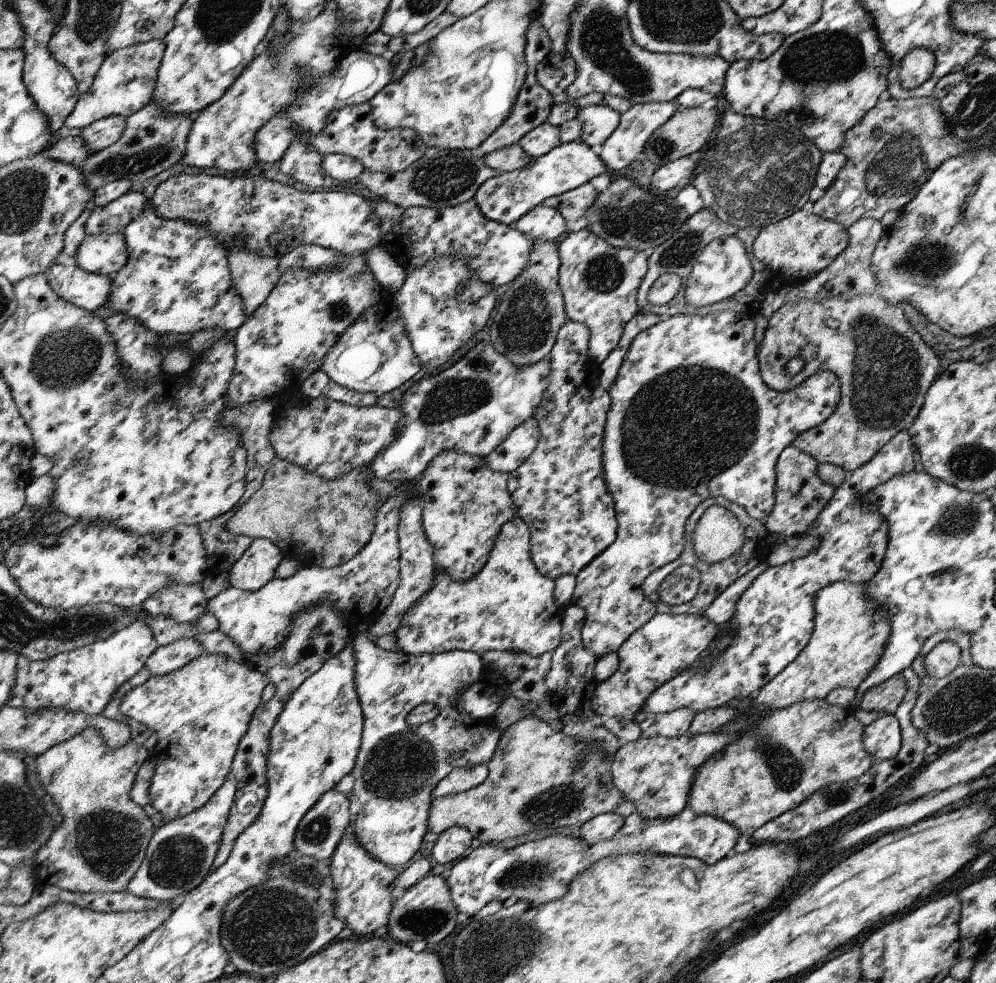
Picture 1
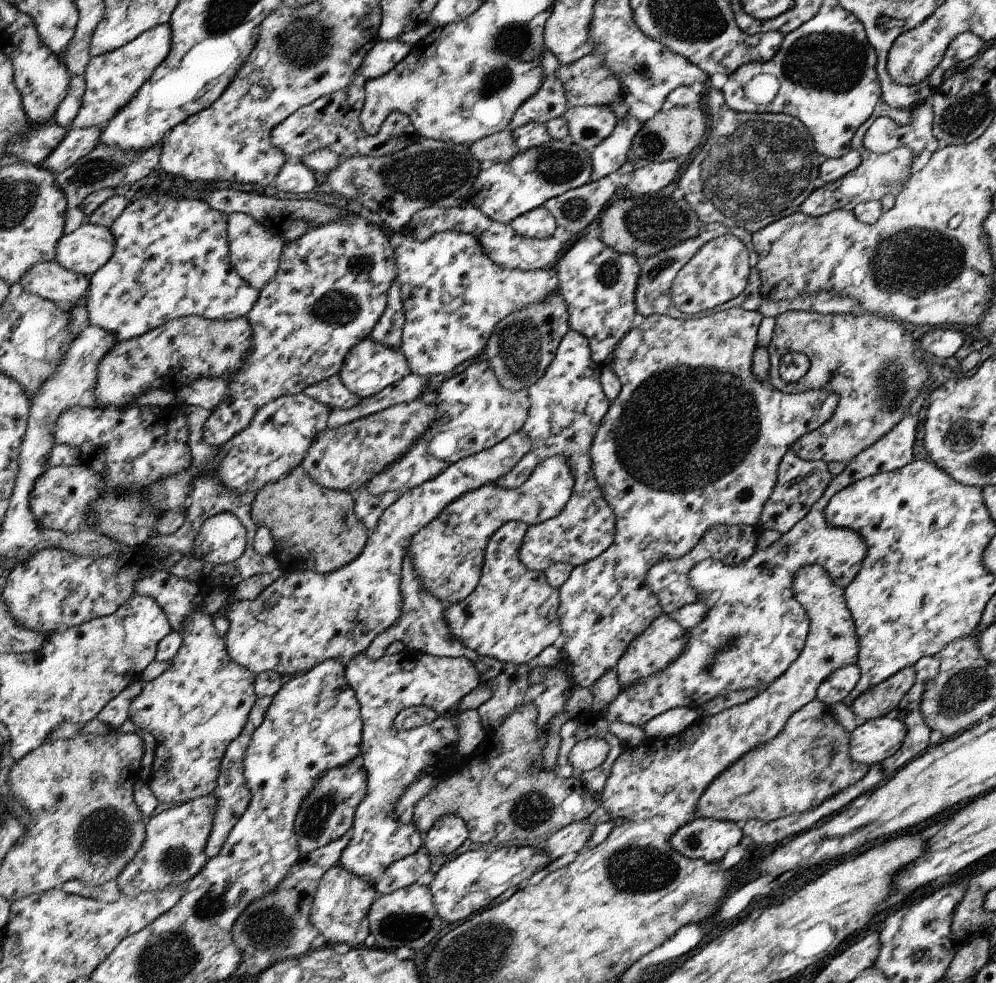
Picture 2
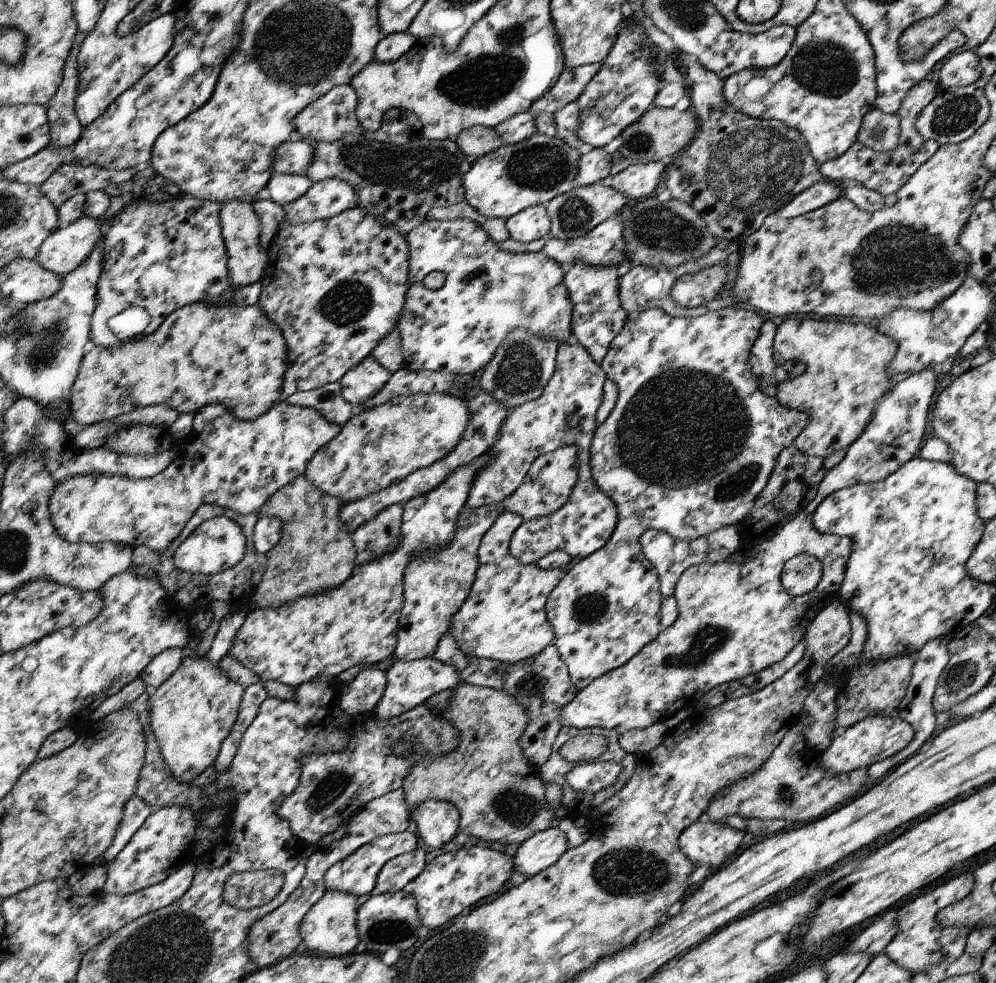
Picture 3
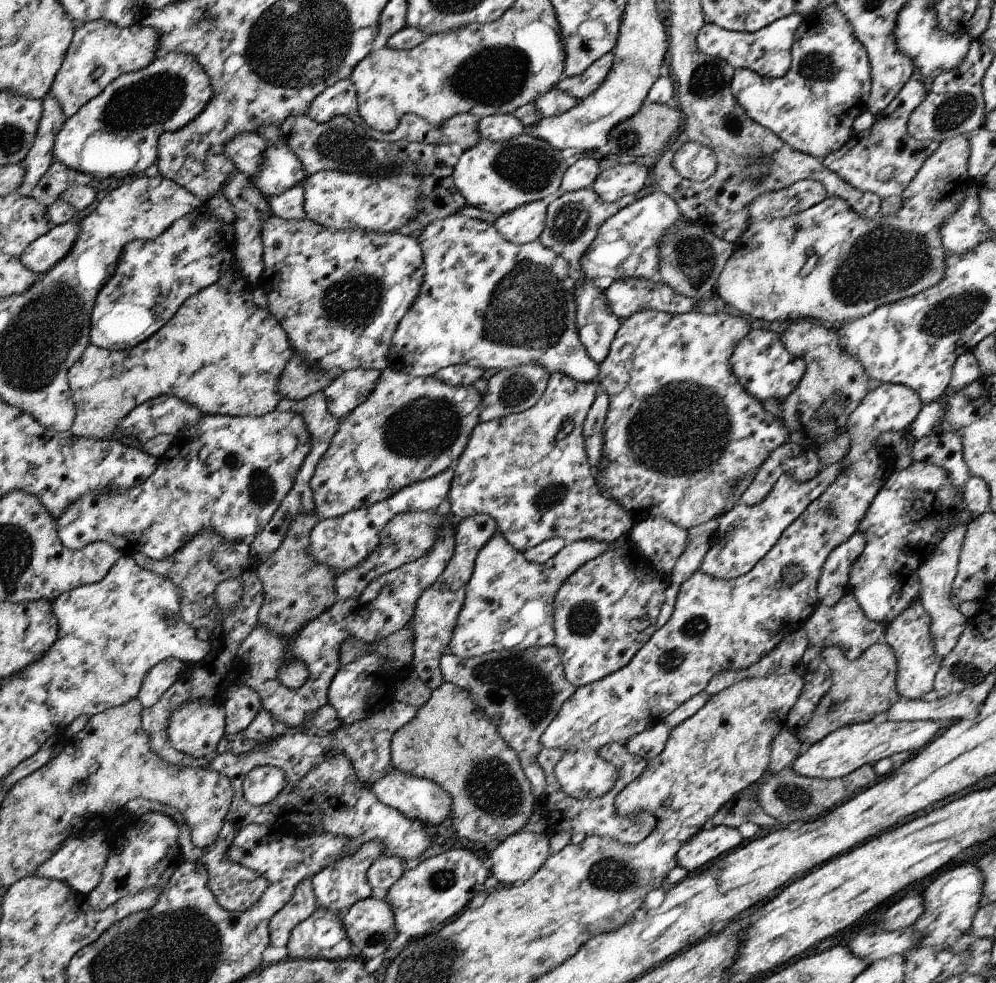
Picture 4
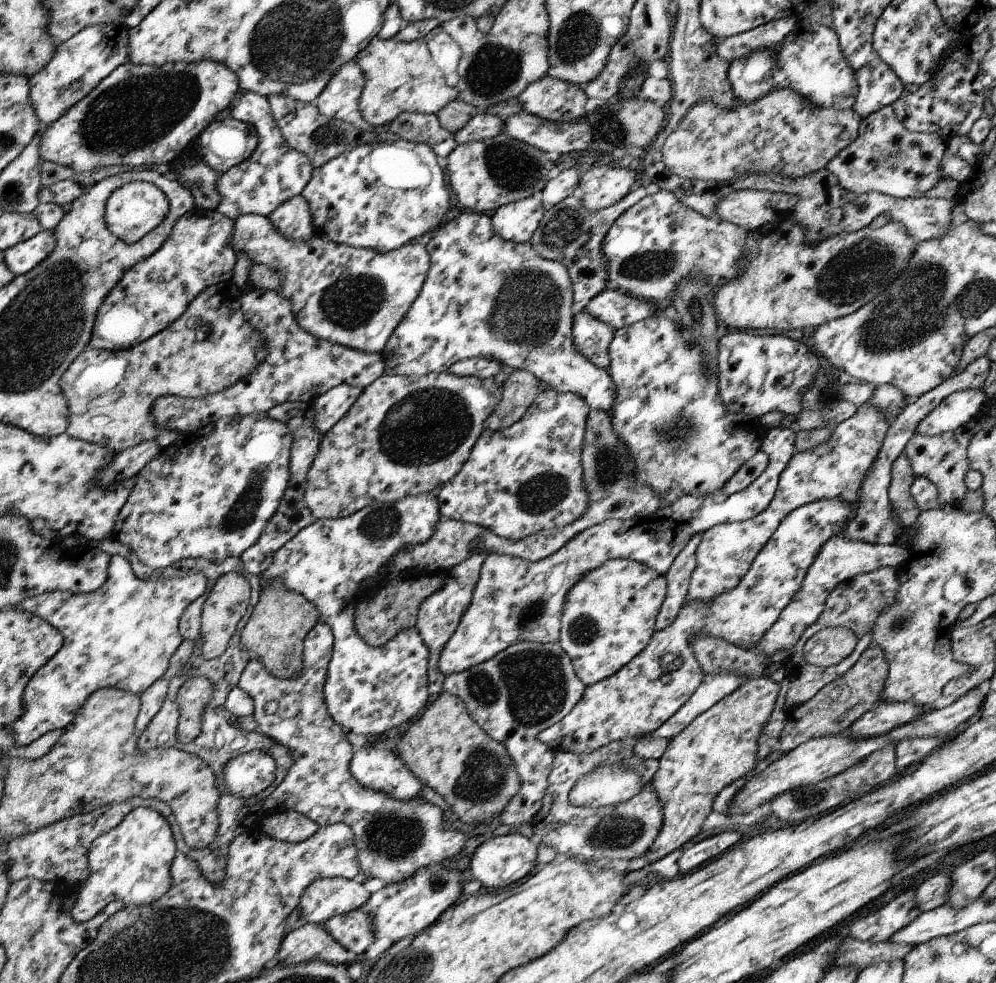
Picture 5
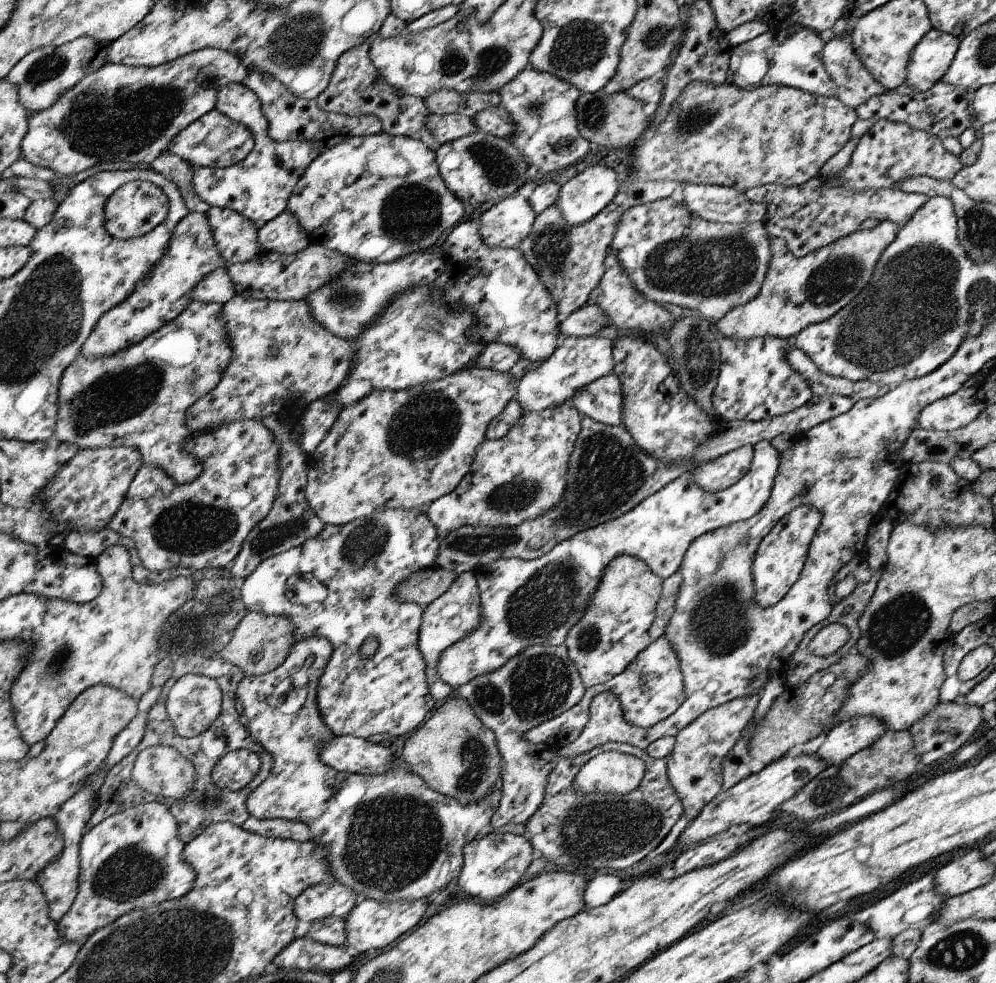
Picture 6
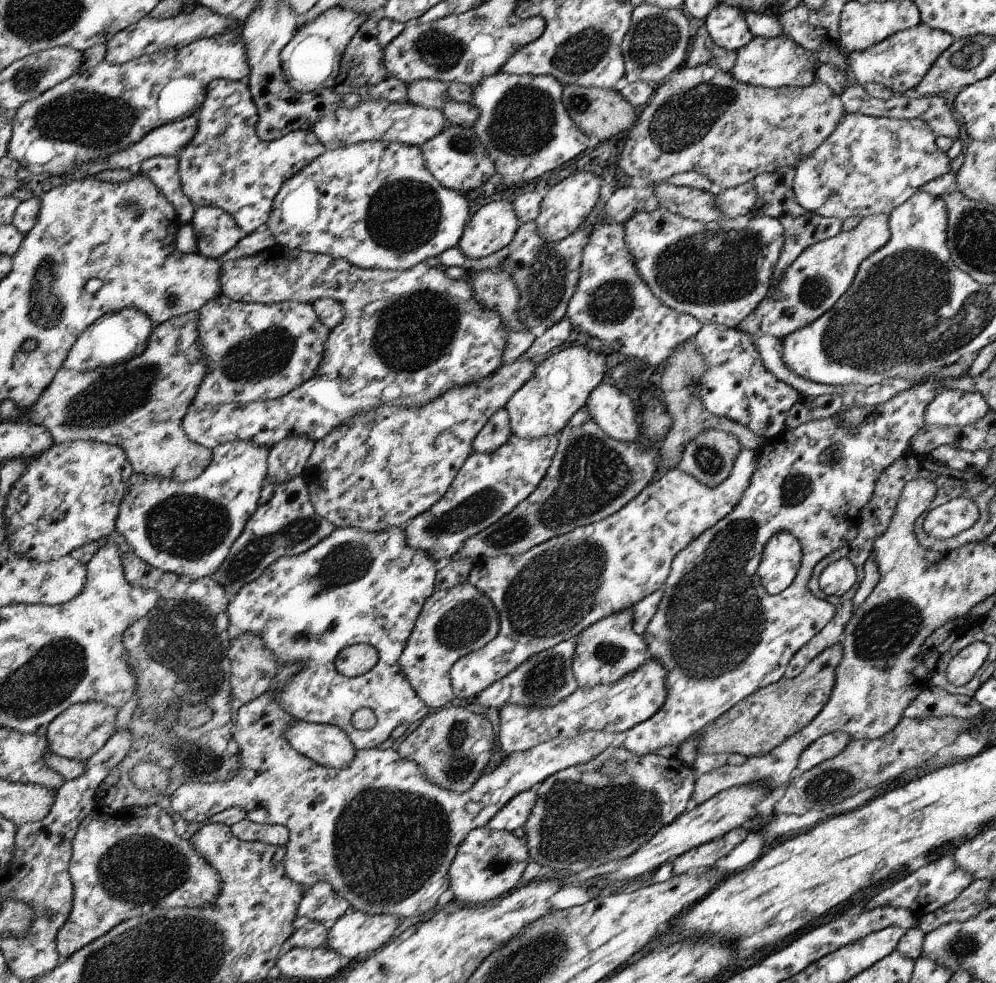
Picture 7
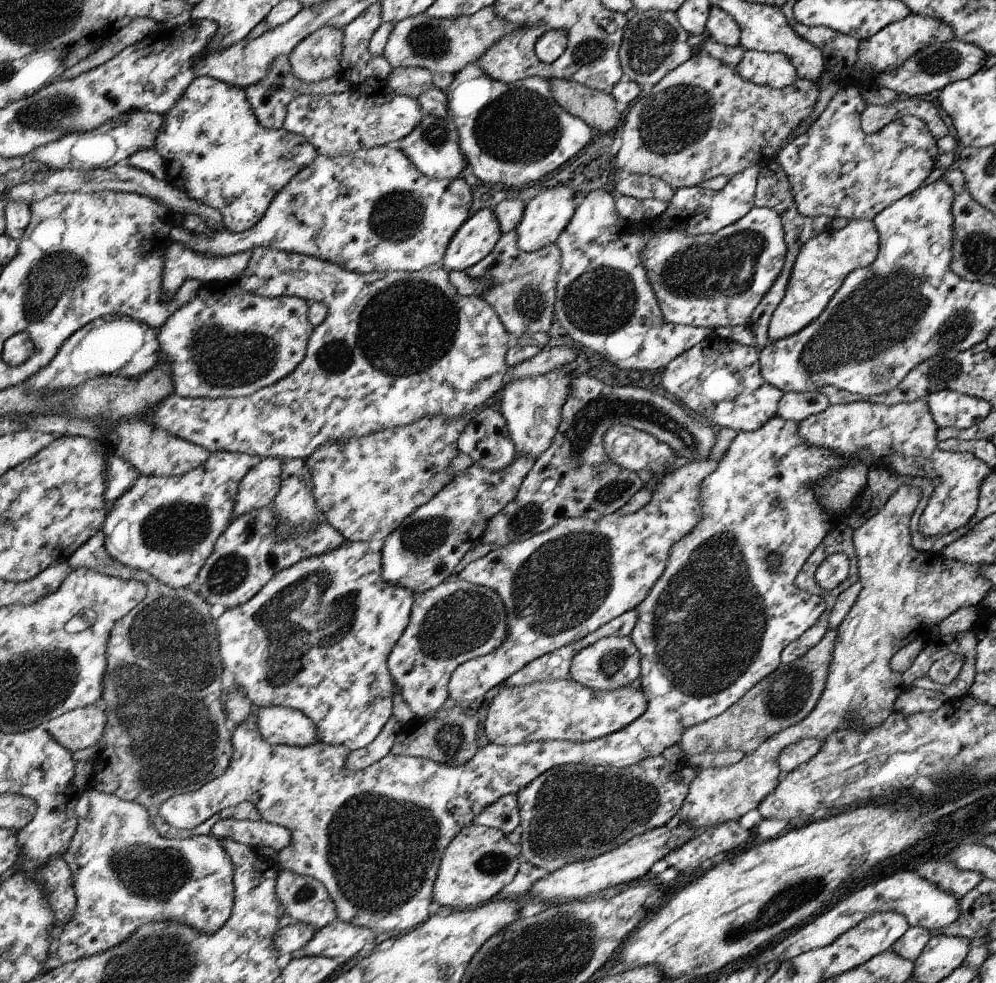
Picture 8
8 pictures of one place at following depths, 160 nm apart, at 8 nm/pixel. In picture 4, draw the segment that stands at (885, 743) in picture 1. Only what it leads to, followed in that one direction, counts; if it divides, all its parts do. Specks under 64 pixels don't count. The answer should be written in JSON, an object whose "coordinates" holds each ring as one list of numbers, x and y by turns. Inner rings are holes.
{"coordinates":[[872,721,840,727,826,738,814,743,790,764,793,771,803,777,832,780,849,775,864,765,873,765,880,759,901,753,917,752,925,747,949,721,894,721,879,724]]}

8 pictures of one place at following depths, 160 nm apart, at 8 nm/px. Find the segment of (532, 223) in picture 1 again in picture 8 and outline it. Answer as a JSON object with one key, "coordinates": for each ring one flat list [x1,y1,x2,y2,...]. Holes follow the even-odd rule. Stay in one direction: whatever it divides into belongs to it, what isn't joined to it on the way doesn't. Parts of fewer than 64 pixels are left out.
{"coordinates":[[484,207,453,236,444,259,438,264,448,270,467,270,488,256,503,234,495,210]]}

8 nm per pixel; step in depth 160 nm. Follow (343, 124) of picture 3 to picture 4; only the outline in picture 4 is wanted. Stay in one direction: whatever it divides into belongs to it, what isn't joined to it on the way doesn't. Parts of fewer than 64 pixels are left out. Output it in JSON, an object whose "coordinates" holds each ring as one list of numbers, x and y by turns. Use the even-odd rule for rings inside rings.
{"coordinates":[[350,78,342,79,332,87,326,88,313,100,306,116,317,123,328,122,334,117,348,117,360,125,363,119,359,113,353,81]]}

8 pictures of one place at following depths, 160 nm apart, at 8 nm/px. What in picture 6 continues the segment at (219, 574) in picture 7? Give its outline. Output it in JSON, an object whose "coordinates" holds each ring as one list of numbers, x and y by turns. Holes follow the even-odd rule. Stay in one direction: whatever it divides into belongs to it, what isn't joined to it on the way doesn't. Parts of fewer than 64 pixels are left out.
{"coordinates":[[293,410,280,412,276,415,265,416,261,421,274,433,281,444,280,456,280,491,272,510,254,527,240,554,228,566,236,578,246,578,257,570,258,566,269,557,280,555,291,548,300,547,302,543,313,536,318,536,326,528,323,520,310,508,305,497,307,487,307,462,306,453,301,447,302,417]]}

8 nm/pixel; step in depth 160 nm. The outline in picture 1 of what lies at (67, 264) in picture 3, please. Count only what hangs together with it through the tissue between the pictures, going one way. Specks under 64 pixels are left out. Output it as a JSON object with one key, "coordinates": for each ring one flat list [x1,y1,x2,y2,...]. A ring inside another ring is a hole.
{"coordinates":[[122,233,86,235,80,243,76,262,88,272,114,276,129,263,128,241]]}

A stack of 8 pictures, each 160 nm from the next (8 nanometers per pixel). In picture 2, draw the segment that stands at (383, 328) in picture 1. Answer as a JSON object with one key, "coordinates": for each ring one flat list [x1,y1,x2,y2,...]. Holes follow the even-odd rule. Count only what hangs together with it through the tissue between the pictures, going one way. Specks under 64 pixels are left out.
{"coordinates":[[370,336,368,339,361,340,350,350,349,356,347,356,338,375,346,388,350,389,350,392,363,399,377,395,380,391,384,391,386,387,392,386,410,373,412,373,412,369,401,349,390,348,381,342,375,341]]}

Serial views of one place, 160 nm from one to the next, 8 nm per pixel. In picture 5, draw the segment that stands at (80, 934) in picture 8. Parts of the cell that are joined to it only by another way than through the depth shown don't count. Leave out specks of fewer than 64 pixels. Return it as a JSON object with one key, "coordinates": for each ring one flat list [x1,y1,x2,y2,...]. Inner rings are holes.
{"coordinates":[[136,807,120,825,112,831,99,836,87,852,88,864,91,870,89,879,77,890,76,904,73,910,79,923,88,922,100,911,114,901,124,901,126,906,144,906,152,904,164,896,172,887,172,862,176,854,176,844,170,832,170,824,150,807]]}

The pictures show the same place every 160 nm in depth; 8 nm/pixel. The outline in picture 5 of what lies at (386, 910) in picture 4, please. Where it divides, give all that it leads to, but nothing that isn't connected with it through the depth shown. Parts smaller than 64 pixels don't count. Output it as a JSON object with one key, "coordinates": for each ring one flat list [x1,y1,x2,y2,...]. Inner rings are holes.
{"coordinates":[[354,909,345,915,334,916,324,928,349,951,362,960,366,948,375,941,375,920,371,914]]}

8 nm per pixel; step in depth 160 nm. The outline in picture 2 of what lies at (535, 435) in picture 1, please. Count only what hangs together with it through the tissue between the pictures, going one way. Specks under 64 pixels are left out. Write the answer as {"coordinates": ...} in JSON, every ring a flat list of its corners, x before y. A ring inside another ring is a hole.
{"coordinates":[[516,431,501,443,480,451,479,453,460,459,452,466,442,471,440,475,422,483,412,491,400,492,396,502,384,512,376,530,369,533,368,542,364,550,354,562,346,567,337,568,329,573,319,573,312,569,305,571,286,571,270,586,265,588,254,600,237,600,225,610,225,617,229,620,229,627,225,634,225,644,229,655,239,665,252,672,276,671,281,676,295,677,312,670,318,663,326,659,338,659,346,666,356,660,361,652,368,650,368,646,384,631,388,631,401,618,404,598,401,592,402,568,404,558,412,538,428,526,432,520,450,504,460,498,465,492,470,492,488,483,496,483,498,479,508,474,525,458,533,448,529,433]]}

